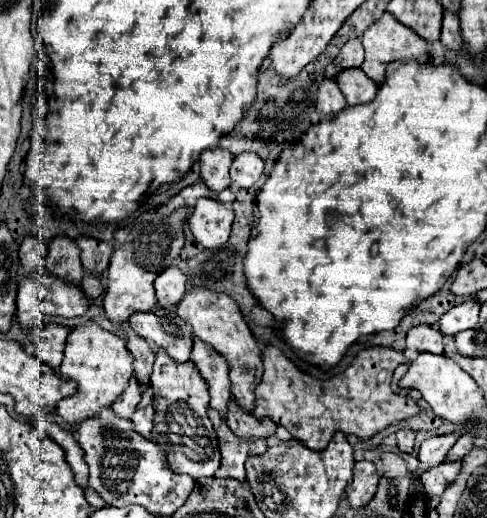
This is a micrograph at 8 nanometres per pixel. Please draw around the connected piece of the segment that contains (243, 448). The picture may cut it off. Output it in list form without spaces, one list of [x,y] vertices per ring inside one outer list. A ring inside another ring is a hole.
[[[208,408],[208,416],[216,428],[220,452],[222,452],[222,466],[216,476],[224,478],[236,478],[236,480],[246,480],[246,470],[244,462],[248,454],[260,454],[266,448],[266,440],[242,440],[238,438],[226,424],[220,412],[214,408]]]

